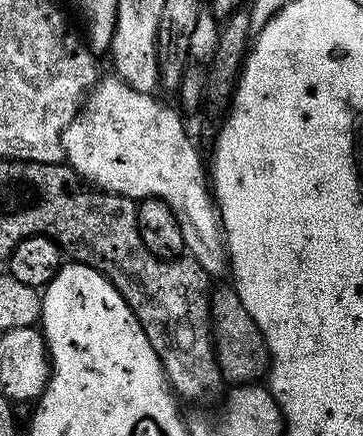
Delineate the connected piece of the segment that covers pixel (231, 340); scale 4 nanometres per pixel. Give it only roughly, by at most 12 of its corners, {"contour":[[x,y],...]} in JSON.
{"contour":[[231,285],[211,291],[212,344],[229,383],[267,375],[266,340]]}

